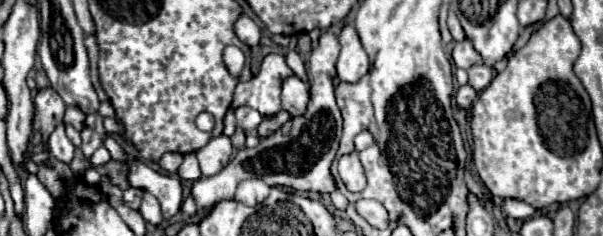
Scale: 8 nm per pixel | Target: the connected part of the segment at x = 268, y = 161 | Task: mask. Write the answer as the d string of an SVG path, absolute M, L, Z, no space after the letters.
M330 31L320 35L320 45L312 51L310 57L310 103L308 111L302 117L290 119L282 129L272 133L266 139L260 139L260 145L254 149L242 149L238 155L216 175L200 177L192 187L192 197L198 207L212 209L218 201L232 199L240 181L258 177L266 185L282 185L298 191L316 191L332 193L336 189L334 177L330 175L330 163L336 157L336 149L342 135L342 115L334 99L334 77L336 77L336 59L340 53L338 37Z

